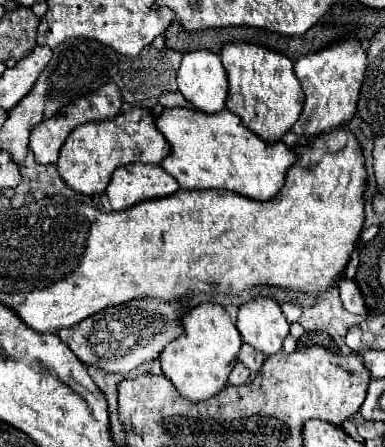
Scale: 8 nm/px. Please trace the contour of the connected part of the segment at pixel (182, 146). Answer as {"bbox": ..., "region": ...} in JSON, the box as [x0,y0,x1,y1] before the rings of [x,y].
{"bbox":[155,107,295,201],"region":[[[171,107],[163,109],[155,125],[171,145],[171,153],[161,161],[161,167],[177,179],[181,189],[227,189],[249,199],[267,201],[281,191],[285,173],[295,163],[295,155],[285,143],[267,145],[229,109],[205,115],[185,107]]]}

